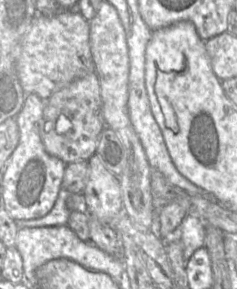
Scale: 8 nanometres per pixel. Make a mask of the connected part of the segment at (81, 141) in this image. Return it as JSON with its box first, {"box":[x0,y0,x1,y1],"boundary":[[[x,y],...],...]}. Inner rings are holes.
{"box":[39,72,105,164],"boundary":[[[89,72],[74,80],[44,100],[43,119],[39,121],[44,148],[49,155],[66,164],[88,161],[96,154],[98,141],[105,126],[100,82],[95,72]],[[60,115],[65,115],[72,123],[71,129],[65,134],[58,134],[56,131],[56,122]]]}

